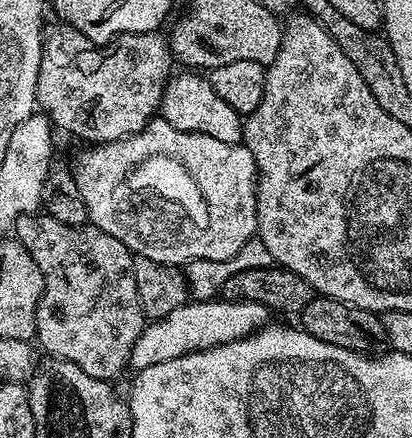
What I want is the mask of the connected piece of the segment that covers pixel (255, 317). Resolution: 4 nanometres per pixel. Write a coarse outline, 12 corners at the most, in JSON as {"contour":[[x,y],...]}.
{"contour":[[246,300],[186,302],[146,323],[140,370],[258,332],[269,309]]}

